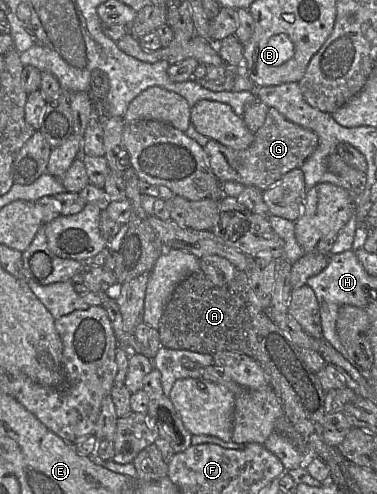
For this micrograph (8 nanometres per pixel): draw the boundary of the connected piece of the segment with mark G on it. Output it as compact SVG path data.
M270 107L264 123L254 133L254 141L249 147L234 150L210 139L203 148L213 173L221 183L234 181L263 191L273 186L289 171L300 168L314 152L317 144L318 136L315 132L289 121L278 110Z

